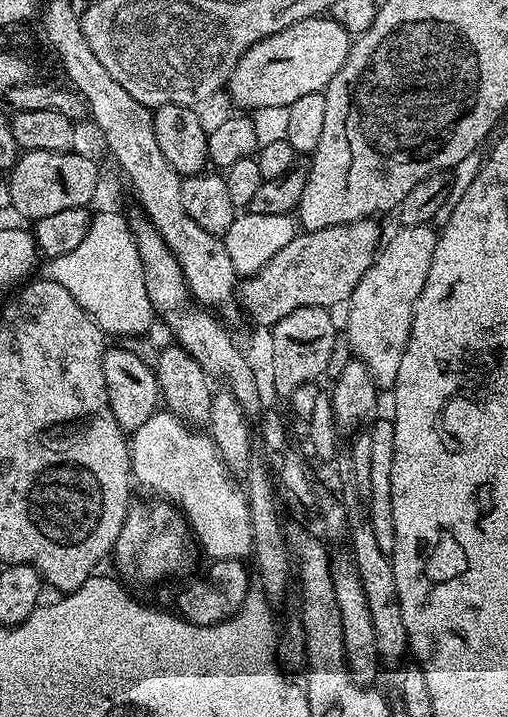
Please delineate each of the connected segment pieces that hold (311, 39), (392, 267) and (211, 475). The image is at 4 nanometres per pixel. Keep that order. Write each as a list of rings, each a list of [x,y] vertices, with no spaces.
[[[331,15],[315,16],[306,18],[294,26],[286,26],[278,34],[270,34],[270,38],[262,38],[238,62],[234,74],[229,78],[226,85],[227,95],[232,95],[232,100],[237,104],[237,109],[250,110],[246,108],[280,108],[287,109],[288,105],[298,102],[298,98],[303,98],[306,94],[323,92],[328,87],[328,83],[342,70],[342,66],[348,57],[350,47],[350,37],[348,32],[338,22],[333,20]]]
[[[429,225],[402,226],[399,231],[381,247],[376,255],[376,260],[371,264],[370,270],[359,280],[354,294],[348,301],[348,318],[346,320],[345,337],[348,338],[351,353],[363,361],[371,374],[376,379],[379,389],[391,389],[401,366],[402,354],[412,333],[413,310],[416,302],[425,288],[426,276],[430,272],[430,262],[433,261],[436,249],[437,231]]]
[[[158,410],[130,436],[132,476],[135,483],[152,492],[161,492],[165,501],[171,502],[182,513],[193,529],[200,531],[200,544],[204,552],[218,560],[244,560],[253,555],[252,514],[248,505],[248,493],[236,485],[233,469],[222,458],[215,441],[207,431],[197,430],[176,413]]]

